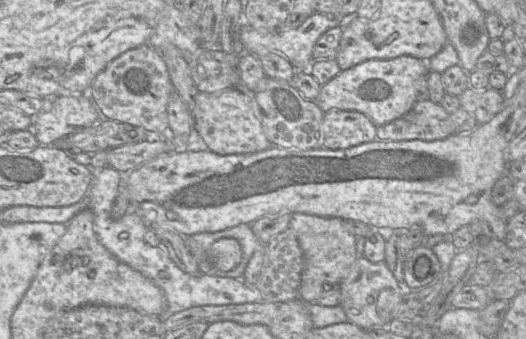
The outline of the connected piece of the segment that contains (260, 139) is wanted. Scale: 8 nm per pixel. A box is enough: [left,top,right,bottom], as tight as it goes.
[192,88,272,155]

